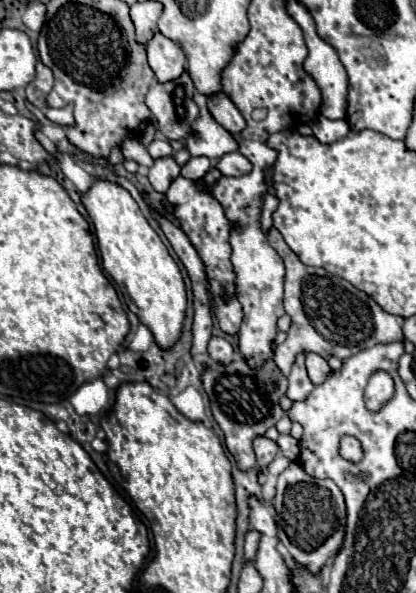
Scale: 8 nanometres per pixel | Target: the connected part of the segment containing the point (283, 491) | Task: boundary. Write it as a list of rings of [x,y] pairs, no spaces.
[[[292,462],[278,476],[274,508],[278,512],[276,524],[278,524],[280,542],[286,546],[286,550],[292,554],[292,558],[300,566],[304,566],[310,574],[320,574],[326,568],[326,564],[330,562],[330,558],[334,558],[342,550],[342,542],[344,542],[344,536],[346,536],[346,502],[344,502],[344,496],[342,496],[340,488],[336,486],[336,482],[332,482],[332,480],[316,482],[314,478],[308,478],[308,474],[302,470],[302,466]]]

